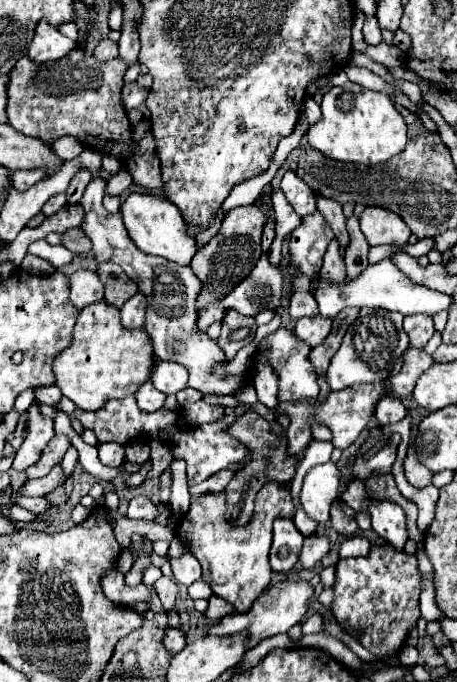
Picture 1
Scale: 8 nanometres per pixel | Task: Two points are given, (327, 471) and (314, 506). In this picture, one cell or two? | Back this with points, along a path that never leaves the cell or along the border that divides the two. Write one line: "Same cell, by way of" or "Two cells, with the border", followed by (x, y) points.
Same cell, by way of (318, 489)

